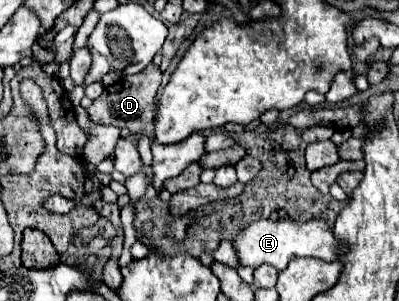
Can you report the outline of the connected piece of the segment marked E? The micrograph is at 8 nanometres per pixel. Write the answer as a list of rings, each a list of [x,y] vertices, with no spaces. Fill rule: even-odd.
[[[259,220],[237,232],[233,240],[233,248],[237,252],[239,266],[257,268],[261,264],[269,264],[269,266],[275,266],[277,270],[285,270],[287,264],[299,256],[313,256],[325,262],[333,262],[337,240],[333,232],[329,230],[329,226],[323,224],[321,220],[313,220],[305,224],[297,224],[293,220],[291,222],[289,220],[275,220],[275,222]]]

